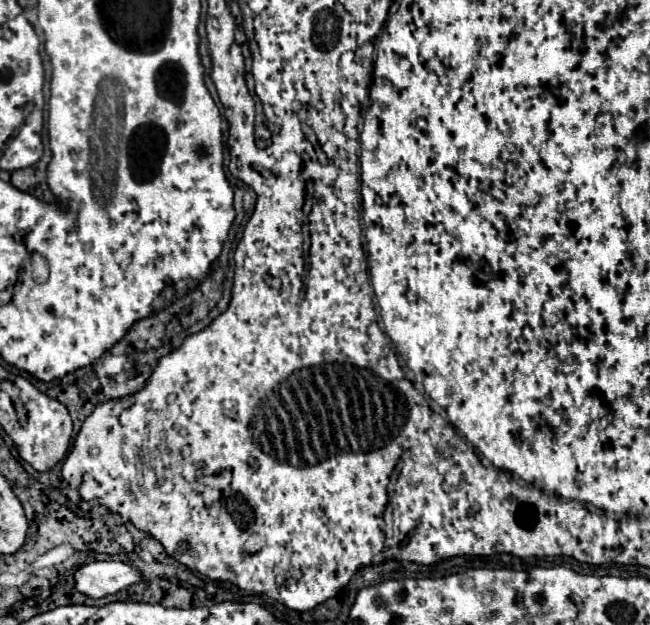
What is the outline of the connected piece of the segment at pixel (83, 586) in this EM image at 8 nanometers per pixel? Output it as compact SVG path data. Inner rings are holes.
M118 560L90 562L76 570L74 588L88 598L104 598L116 594L118 590L140 582L140 572L136 566Z

